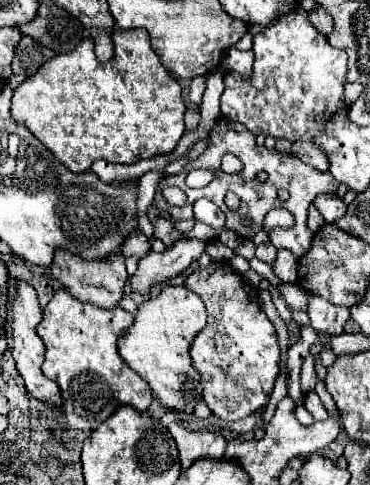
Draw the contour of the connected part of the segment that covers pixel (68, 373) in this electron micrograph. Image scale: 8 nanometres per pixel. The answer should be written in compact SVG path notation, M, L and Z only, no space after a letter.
M58 290L44 308L44 318L36 332L46 346L46 360L42 372L46 378L58 382L62 394L62 412L70 428L96 430L120 406L132 406L146 412L152 394L148 384L126 366L118 354L118 340L126 328L132 326L134 316L122 308L102 310L94 304L84 304L72 298L68 290Z

